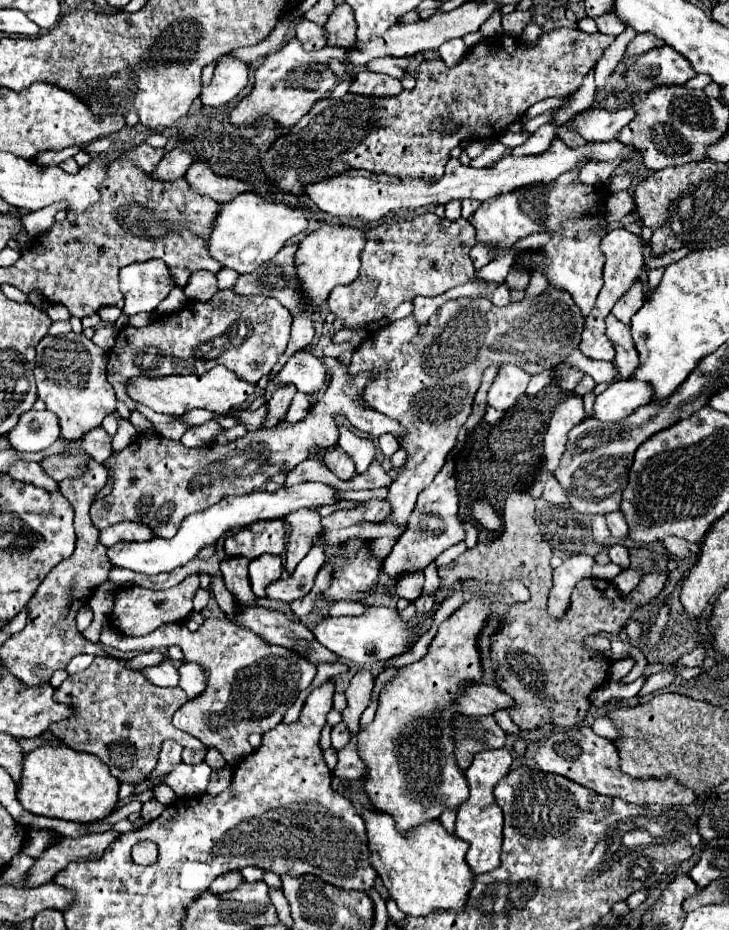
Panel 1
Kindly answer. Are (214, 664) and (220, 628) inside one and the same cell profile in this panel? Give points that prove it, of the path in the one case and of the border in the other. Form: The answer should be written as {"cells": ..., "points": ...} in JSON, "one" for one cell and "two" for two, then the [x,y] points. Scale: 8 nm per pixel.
{"cells":"one","points":[[218,646]]}

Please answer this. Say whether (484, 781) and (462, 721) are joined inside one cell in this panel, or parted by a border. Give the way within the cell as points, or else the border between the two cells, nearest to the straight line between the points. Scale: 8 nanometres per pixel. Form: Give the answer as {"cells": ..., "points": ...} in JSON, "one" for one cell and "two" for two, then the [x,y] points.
{"cells":"two","points":[[464,770],[467,770],[471,766],[473,759],[481,751],[504,748]]}

